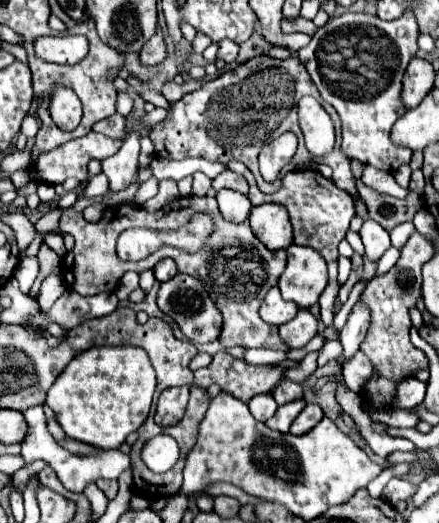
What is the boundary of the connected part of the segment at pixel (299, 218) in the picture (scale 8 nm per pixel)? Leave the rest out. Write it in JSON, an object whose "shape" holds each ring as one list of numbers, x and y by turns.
{"shape":[[236,161,228,163,228,169,232,169,232,171,246,177,246,181,250,185,250,193,247,196,252,201,252,205,260,205,260,203,266,203,266,201,282,203,290,211,290,221,292,221,292,227,294,227,294,243,312,247,326,259,329,281,320,296,320,317,322,317,322,323,326,327,332,325,332,319,334,319,332,307,334,307,334,301,336,301,340,289,340,285,338,285,338,267,336,267,338,243,344,239,344,235,348,231,348,225,350,225,352,217,356,215,354,199,346,191,338,189,330,179,322,177,318,171,312,171,311,168,306,169,306,171,286,173,284,179,282,179,282,187,272,195,266,195,258,189,254,175,248,171,248,167,244,163,236,163]]}

